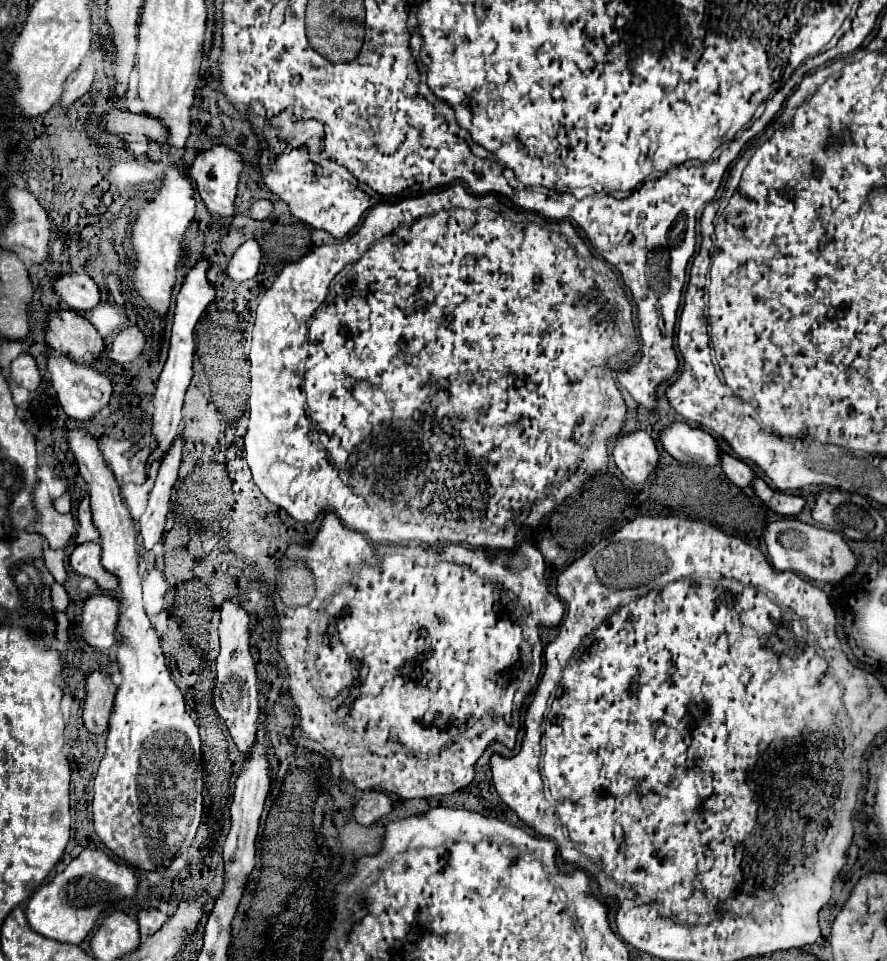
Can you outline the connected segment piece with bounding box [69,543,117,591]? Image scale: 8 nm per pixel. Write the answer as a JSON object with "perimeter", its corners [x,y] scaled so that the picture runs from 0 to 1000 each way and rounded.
{"perimeter":[[[94,565],[94,567],[85,569],[85,573],[78,580],[78,588],[87,598],[103,600],[109,607],[109,611],[114,611],[114,613],[118,613],[118,615],[132,613],[132,602],[127,602],[127,598],[123,598],[114,590],[112,565]]]}

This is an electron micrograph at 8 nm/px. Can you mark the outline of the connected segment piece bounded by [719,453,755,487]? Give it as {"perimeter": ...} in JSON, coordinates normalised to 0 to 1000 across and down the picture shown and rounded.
{"perimeter":[[[817,471],[817,476],[813,476],[811,484],[813,484],[815,492],[820,494],[820,498],[826,501],[831,507],[844,507],[847,501],[851,498],[849,490],[838,480],[833,480],[833,478],[829,478],[829,476],[820,473],[820,471]]]}

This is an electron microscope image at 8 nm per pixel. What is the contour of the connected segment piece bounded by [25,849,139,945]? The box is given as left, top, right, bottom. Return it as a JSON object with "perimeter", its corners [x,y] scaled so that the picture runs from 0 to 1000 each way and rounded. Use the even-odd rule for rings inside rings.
{"perimeter":[[[94,883],[87,894],[82,894],[71,908],[64,908],[53,921],[46,921],[42,929],[35,931],[30,940],[30,960],[33,965],[60,979],[89,983],[107,963],[107,956],[136,933],[152,933],[157,923],[154,908],[143,898],[125,896],[116,886]]]}

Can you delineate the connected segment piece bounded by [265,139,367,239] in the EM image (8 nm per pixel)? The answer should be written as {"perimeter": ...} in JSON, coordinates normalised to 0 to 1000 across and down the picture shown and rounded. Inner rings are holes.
{"perimeter":[[[312,145],[306,147],[308,155],[313,149],[318,149],[318,161],[317,163],[312,163],[310,172],[301,178],[301,182],[303,182],[301,188],[306,191],[301,191],[301,188],[299,188],[299,193],[306,194],[306,201],[315,203],[317,209],[321,209],[326,213],[328,224],[333,224],[335,228],[339,228],[342,232],[349,234],[349,236],[364,238],[374,243],[375,247],[387,249],[407,230],[407,226],[414,222],[414,201],[409,197],[405,197],[402,193],[389,193],[389,188],[382,182],[357,186],[353,182],[353,172],[348,170],[348,161],[346,161],[344,155],[328,154],[321,147],[315,147]]]}

